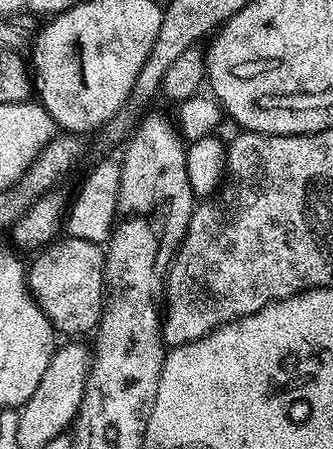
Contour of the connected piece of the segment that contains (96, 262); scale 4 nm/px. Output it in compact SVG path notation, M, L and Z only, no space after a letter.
M71 235L61 236L41 248L26 269L28 292L46 314L57 334L91 334L100 322L106 291L104 283L105 250L95 241Z

